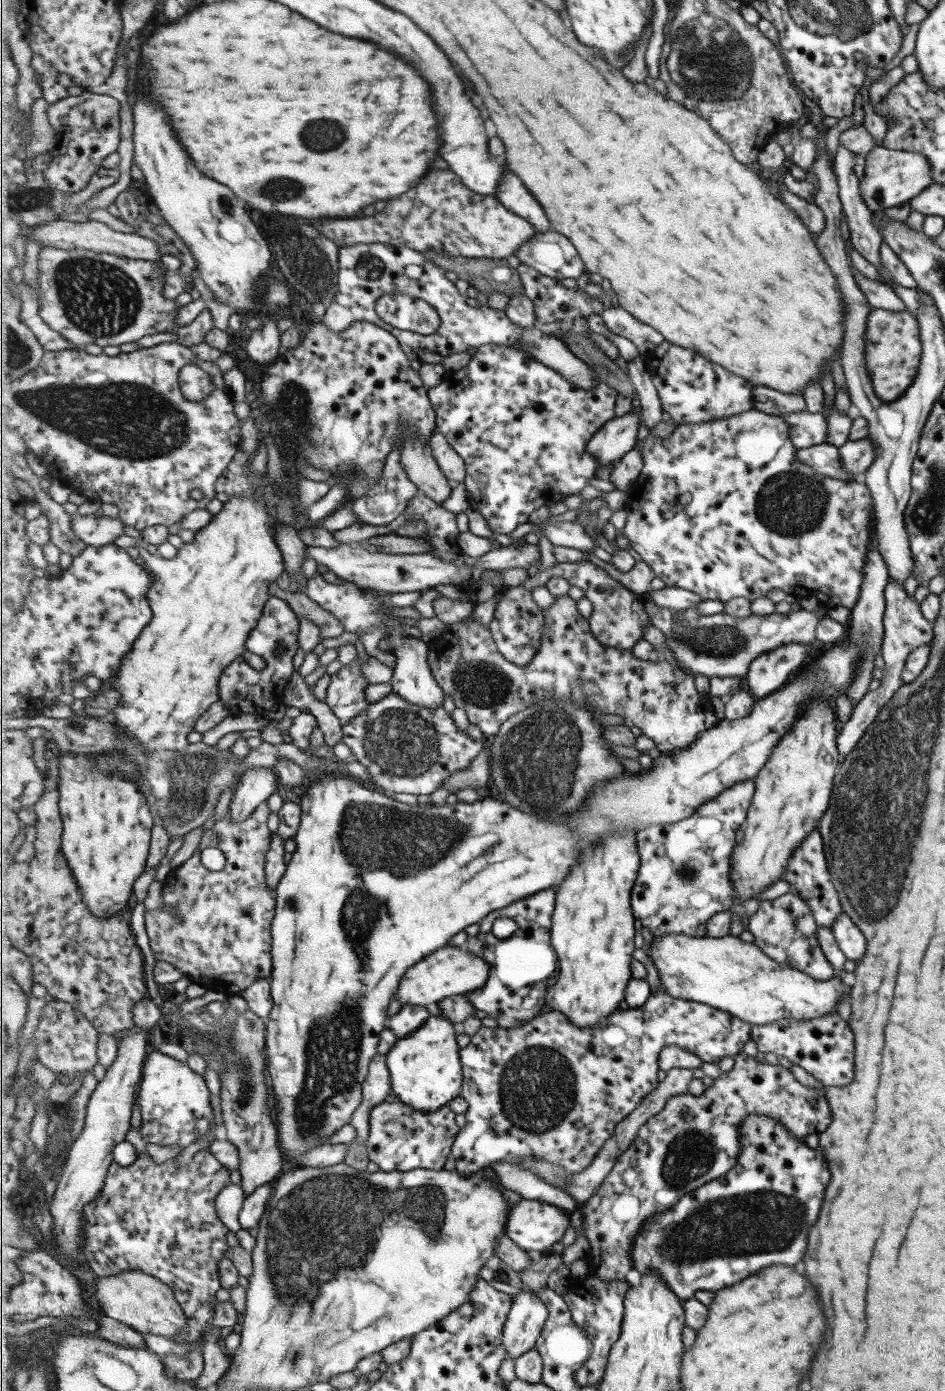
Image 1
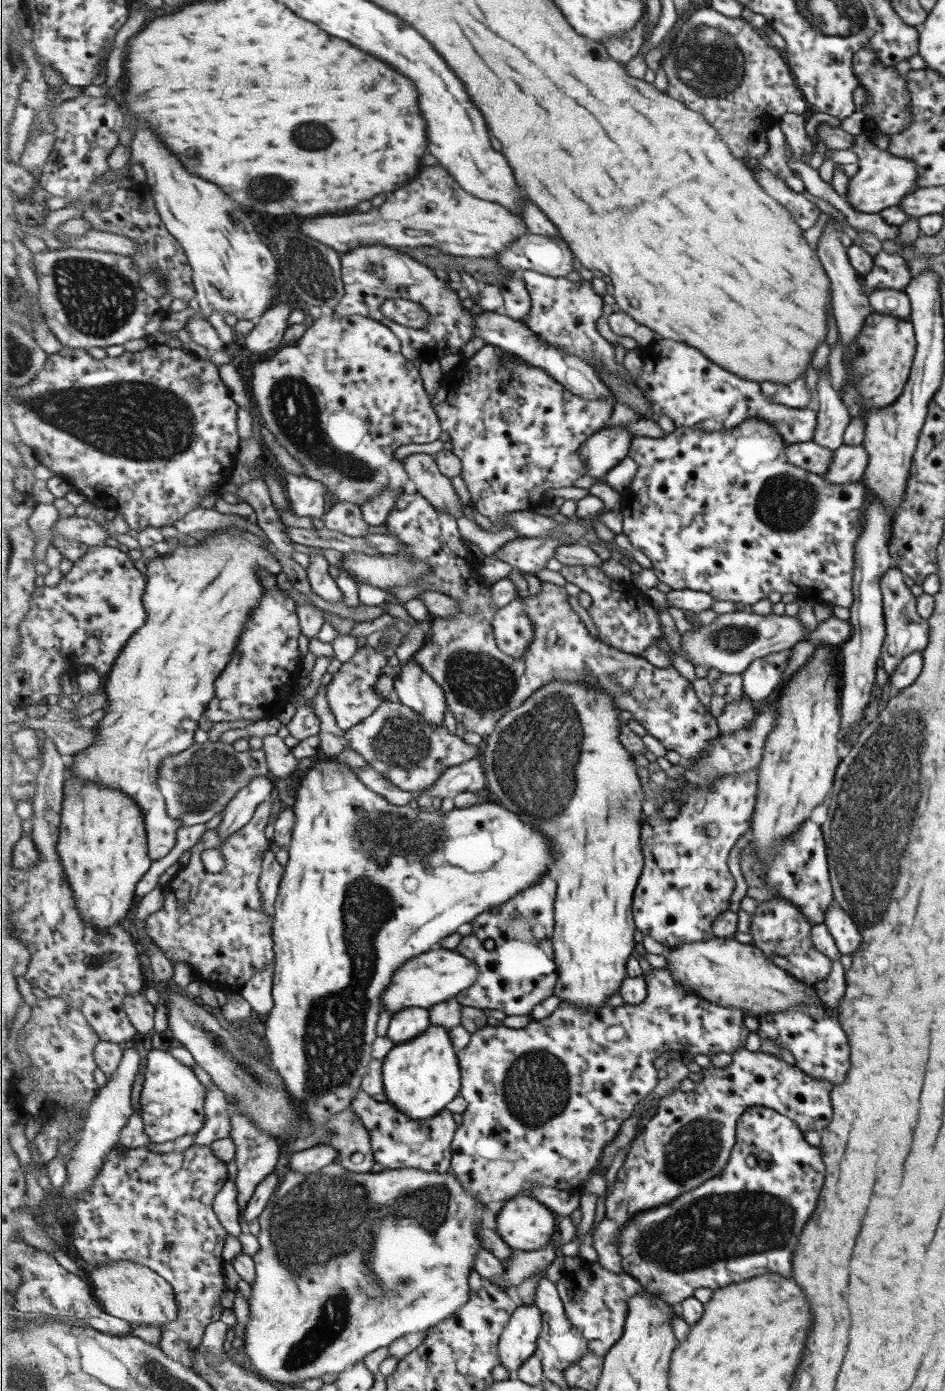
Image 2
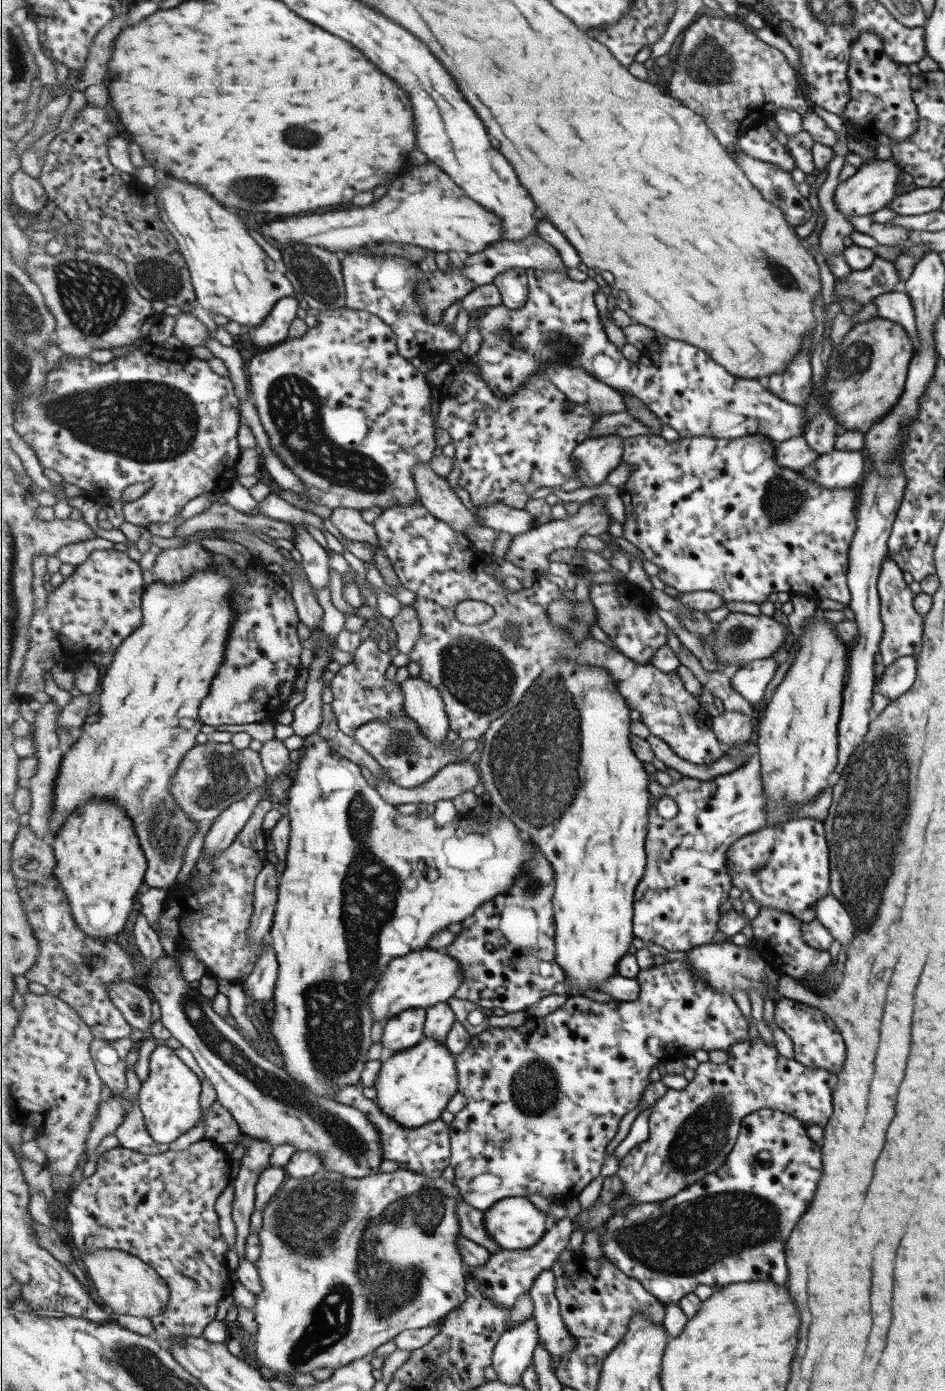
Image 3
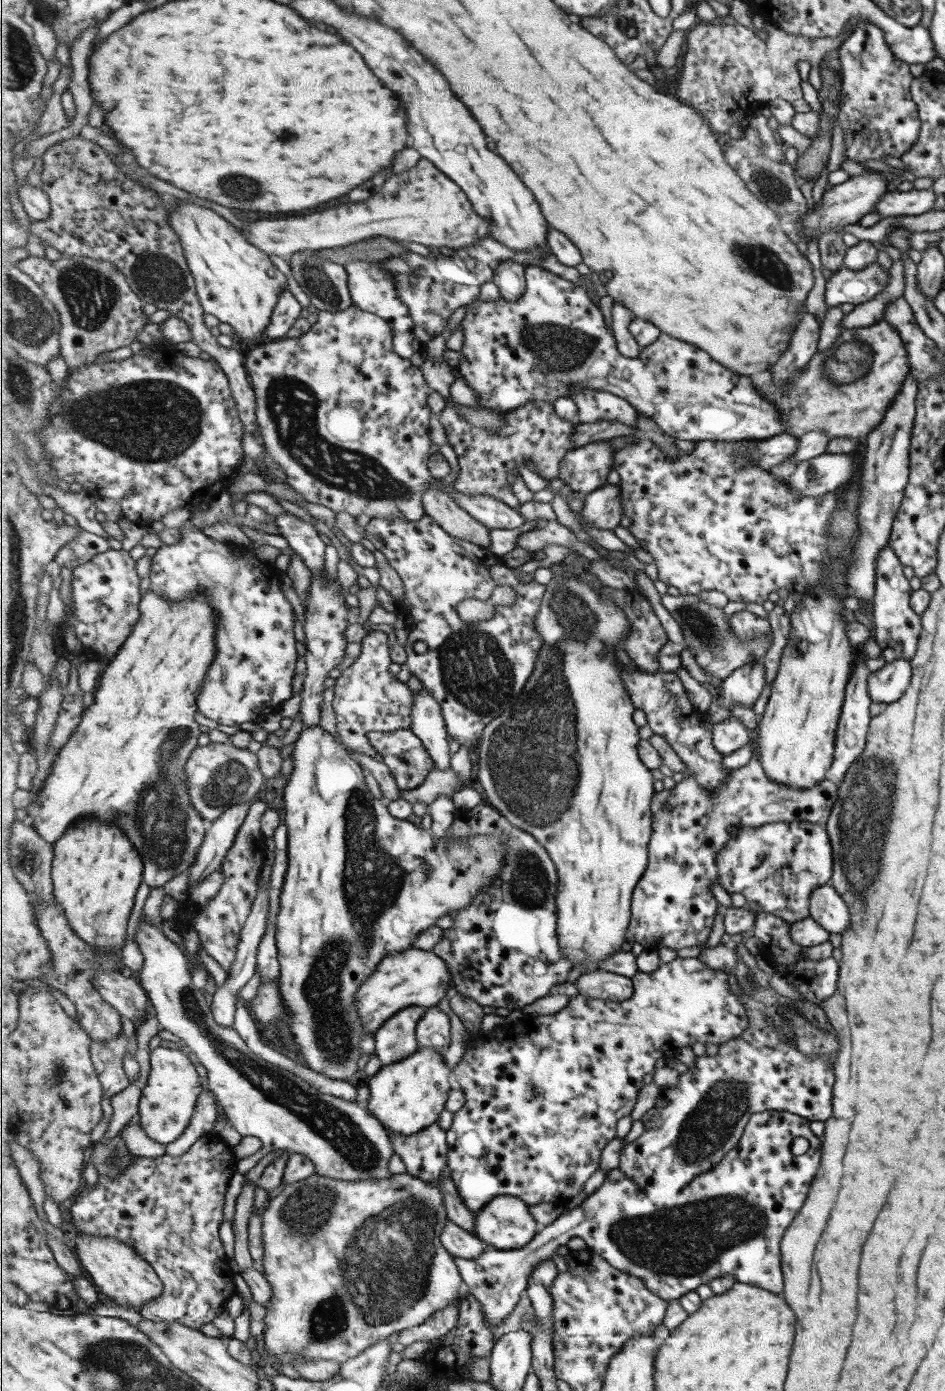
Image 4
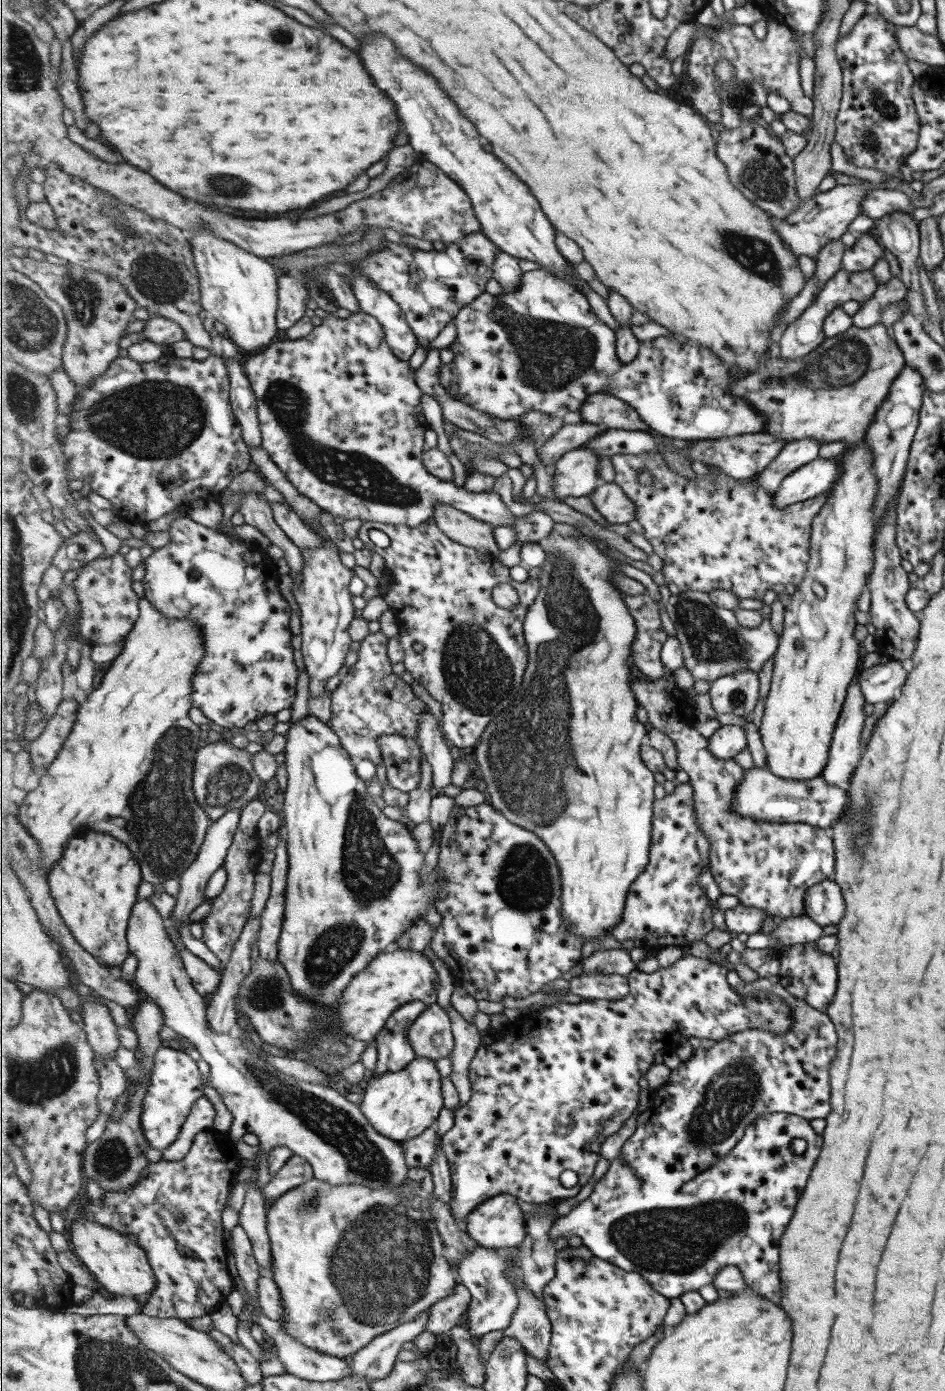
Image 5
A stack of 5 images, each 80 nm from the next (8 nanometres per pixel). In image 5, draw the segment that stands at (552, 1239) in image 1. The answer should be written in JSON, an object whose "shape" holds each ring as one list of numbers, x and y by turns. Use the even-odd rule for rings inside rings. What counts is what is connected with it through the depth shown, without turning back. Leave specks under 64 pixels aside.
{"shape":[[505,1193,487,1199,467,1217,465,1230,480,1244,488,1249,513,1249,526,1239,526,1215,521,1211,517,1197]]}

